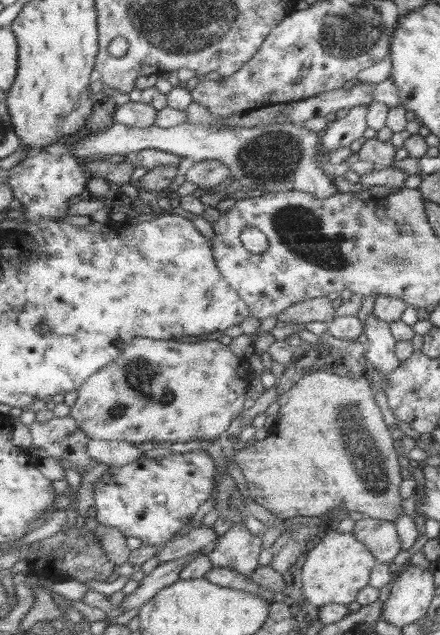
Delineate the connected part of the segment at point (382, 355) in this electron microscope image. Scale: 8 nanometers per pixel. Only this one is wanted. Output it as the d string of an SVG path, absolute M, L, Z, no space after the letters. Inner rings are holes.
M369 314L365 320L365 335L368 339L366 355L377 372L385 378L396 371L401 360L396 355L397 339L392 333L391 323Z

